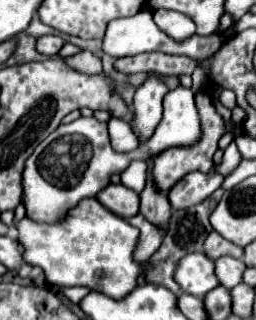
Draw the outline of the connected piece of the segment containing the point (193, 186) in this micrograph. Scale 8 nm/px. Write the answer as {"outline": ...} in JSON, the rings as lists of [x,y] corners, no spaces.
{"outline":[[[215,170],[211,172],[189,172],[189,176],[183,176],[169,192],[167,198],[173,206],[173,210],[191,208],[193,204],[201,204],[205,198],[209,198],[223,182],[223,176]]]}

